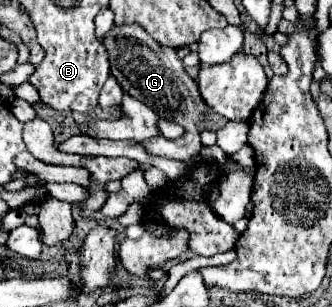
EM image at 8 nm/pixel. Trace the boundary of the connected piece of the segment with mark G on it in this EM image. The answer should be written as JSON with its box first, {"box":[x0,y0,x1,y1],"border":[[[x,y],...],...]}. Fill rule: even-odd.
{"box":[103,25,205,161],"border":[[[113,25],[103,35],[103,47],[109,55],[111,73],[119,81],[125,93],[131,97],[137,97],[139,101],[147,103],[157,115],[165,119],[173,119],[185,127],[185,133],[179,139],[169,140],[163,136],[143,142],[143,147],[149,155],[175,159],[175,161],[189,161],[193,153],[199,153],[203,147],[199,141],[199,129],[197,125],[205,121],[205,103],[199,95],[197,83],[185,73],[181,59],[177,57],[177,51],[165,45],[159,45],[141,25]]]}

